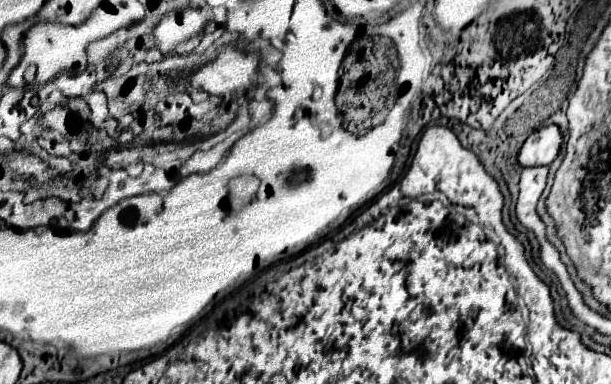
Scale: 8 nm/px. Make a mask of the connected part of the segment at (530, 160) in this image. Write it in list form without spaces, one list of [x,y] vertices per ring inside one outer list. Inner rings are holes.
[[[556,124],[544,126],[528,136],[528,140],[524,142],[524,146],[520,150],[518,162],[522,166],[550,164],[556,160],[556,156],[560,152],[560,144],[562,144],[560,126],[556,126]]]

